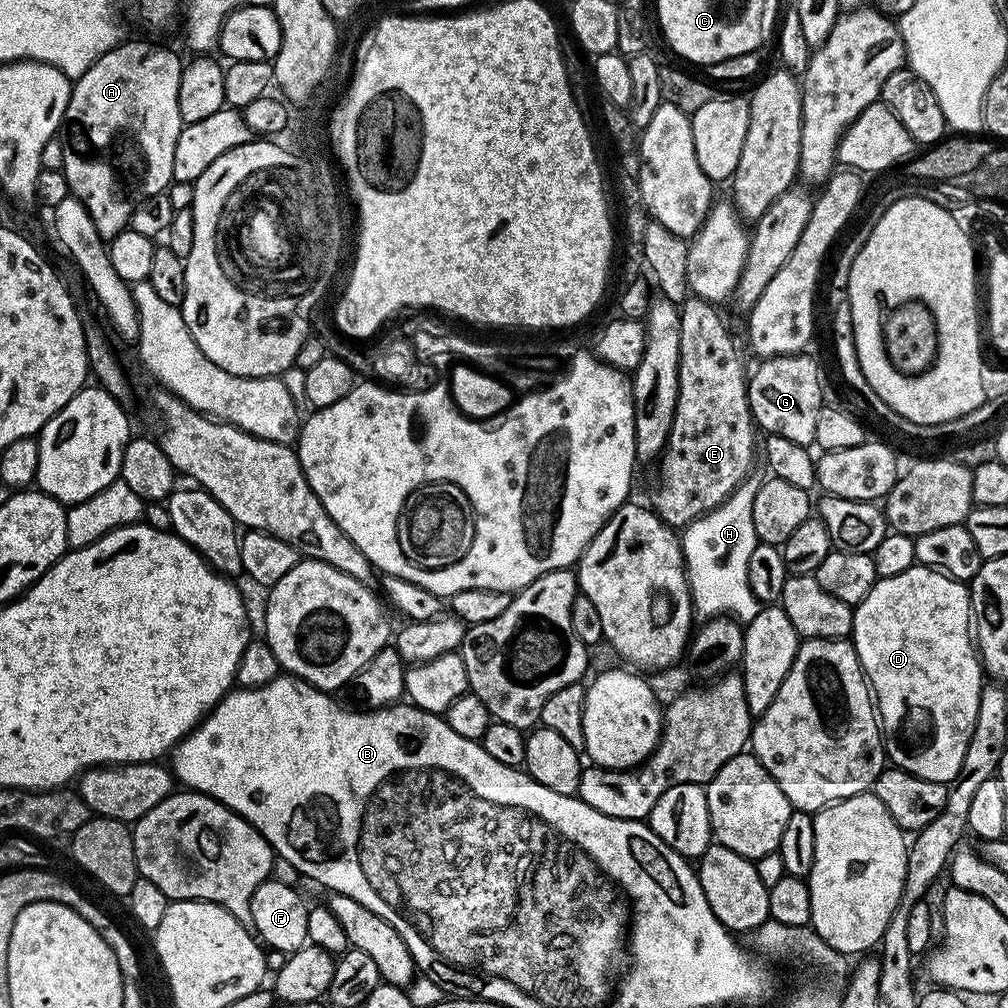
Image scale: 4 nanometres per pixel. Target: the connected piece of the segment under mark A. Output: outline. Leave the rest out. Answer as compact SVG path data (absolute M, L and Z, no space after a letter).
M148 40L121 42L99 56L72 85L72 93L64 111L62 139L64 142L63 173L69 193L86 206L94 226L105 242L113 240L132 223L134 210L146 198L165 191L173 183L174 146L182 127L178 110L180 85L179 60L168 48Z

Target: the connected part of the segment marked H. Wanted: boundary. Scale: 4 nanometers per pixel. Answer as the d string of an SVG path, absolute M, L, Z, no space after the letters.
M749 474L717 508L683 529L684 570L697 617L730 616L747 622L761 610L760 601L754 598L748 585L746 570L746 562L750 562L750 553L758 542L754 530L754 494L758 494L761 483L761 477Z

